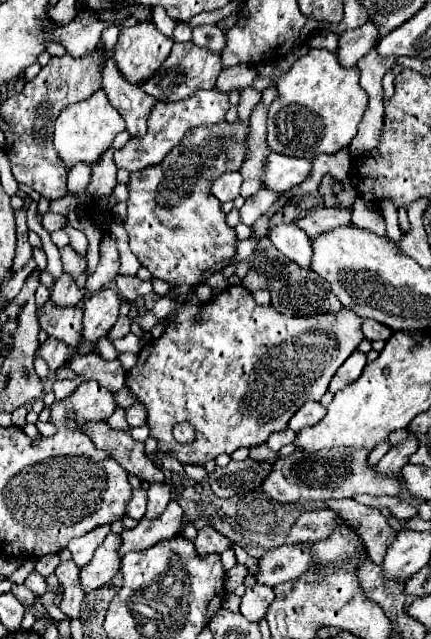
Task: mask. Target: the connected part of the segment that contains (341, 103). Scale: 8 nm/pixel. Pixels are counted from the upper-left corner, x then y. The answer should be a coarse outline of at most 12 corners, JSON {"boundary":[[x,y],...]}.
{"boundary":[[309,50],[277,82],[269,150],[349,146],[367,110],[359,70]]}

